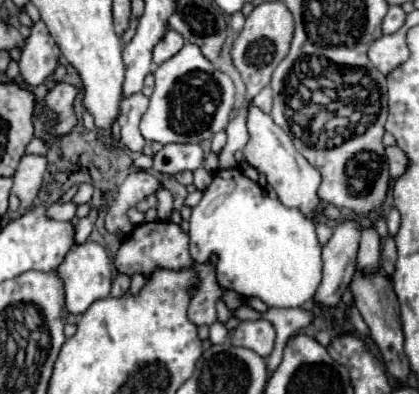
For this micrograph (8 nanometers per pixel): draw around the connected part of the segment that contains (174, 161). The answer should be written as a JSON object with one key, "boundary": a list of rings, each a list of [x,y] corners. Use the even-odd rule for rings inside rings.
{"boundary":[[[171,143],[163,145],[163,149],[153,157],[153,169],[165,175],[175,175],[179,171],[195,171],[203,165],[203,149],[193,143]]]}

